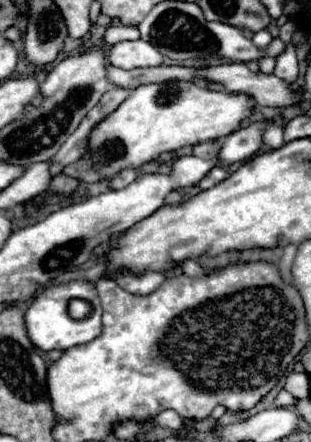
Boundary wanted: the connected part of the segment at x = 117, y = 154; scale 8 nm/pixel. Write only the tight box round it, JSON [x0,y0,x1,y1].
[87,80,255,178]

